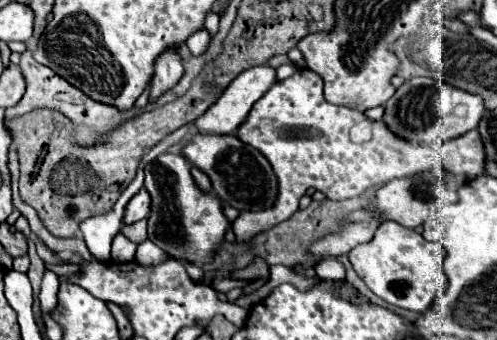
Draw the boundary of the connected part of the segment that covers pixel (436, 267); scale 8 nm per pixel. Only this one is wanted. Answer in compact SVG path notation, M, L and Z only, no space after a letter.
M381 223L371 243L363 243L349 253L349 261L365 285L385 303L425 313L445 283L441 261L445 251L441 245L427 241L417 229L399 227L399 223Z

